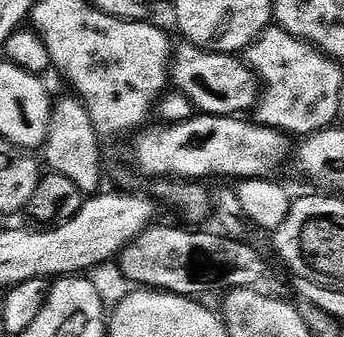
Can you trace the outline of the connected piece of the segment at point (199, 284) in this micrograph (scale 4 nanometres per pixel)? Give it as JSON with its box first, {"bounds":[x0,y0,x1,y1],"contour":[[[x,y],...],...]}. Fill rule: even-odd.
{"bounds":[119,224,289,299],"contour":[[[155,224],[139,235],[119,255],[121,274],[137,288],[160,290],[196,299],[197,294],[213,290],[225,274],[229,290],[257,290],[270,296],[288,295],[289,286],[277,275],[277,270],[248,242],[236,242],[220,233],[200,234],[200,229],[179,230]]]}

